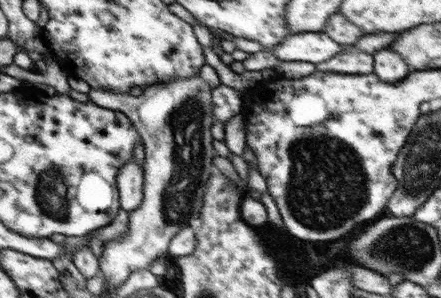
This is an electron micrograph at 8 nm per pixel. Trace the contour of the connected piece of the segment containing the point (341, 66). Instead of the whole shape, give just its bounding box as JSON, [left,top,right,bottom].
[316,46,374,75]

